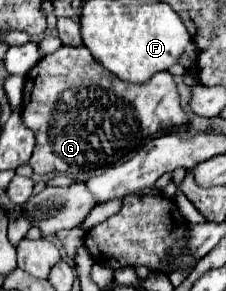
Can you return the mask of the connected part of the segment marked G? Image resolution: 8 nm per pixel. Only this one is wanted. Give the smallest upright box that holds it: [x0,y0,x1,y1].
[22,45,188,175]

